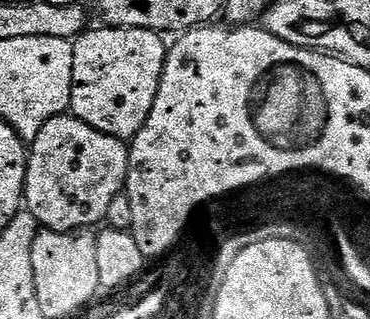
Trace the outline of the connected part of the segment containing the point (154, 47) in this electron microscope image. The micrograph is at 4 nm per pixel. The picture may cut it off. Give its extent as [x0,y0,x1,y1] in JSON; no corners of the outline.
[70,27,168,141]

